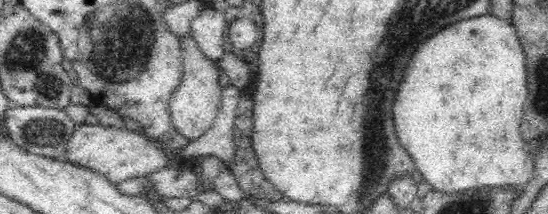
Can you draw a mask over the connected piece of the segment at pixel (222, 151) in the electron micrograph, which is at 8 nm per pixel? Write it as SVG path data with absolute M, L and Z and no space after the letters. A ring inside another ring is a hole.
M229 83L221 93L220 107L217 111L213 126L201 134L197 140L180 148L177 156L209 157L216 156L229 169L235 158L235 143L233 142L234 120L237 106L242 96L241 89Z

